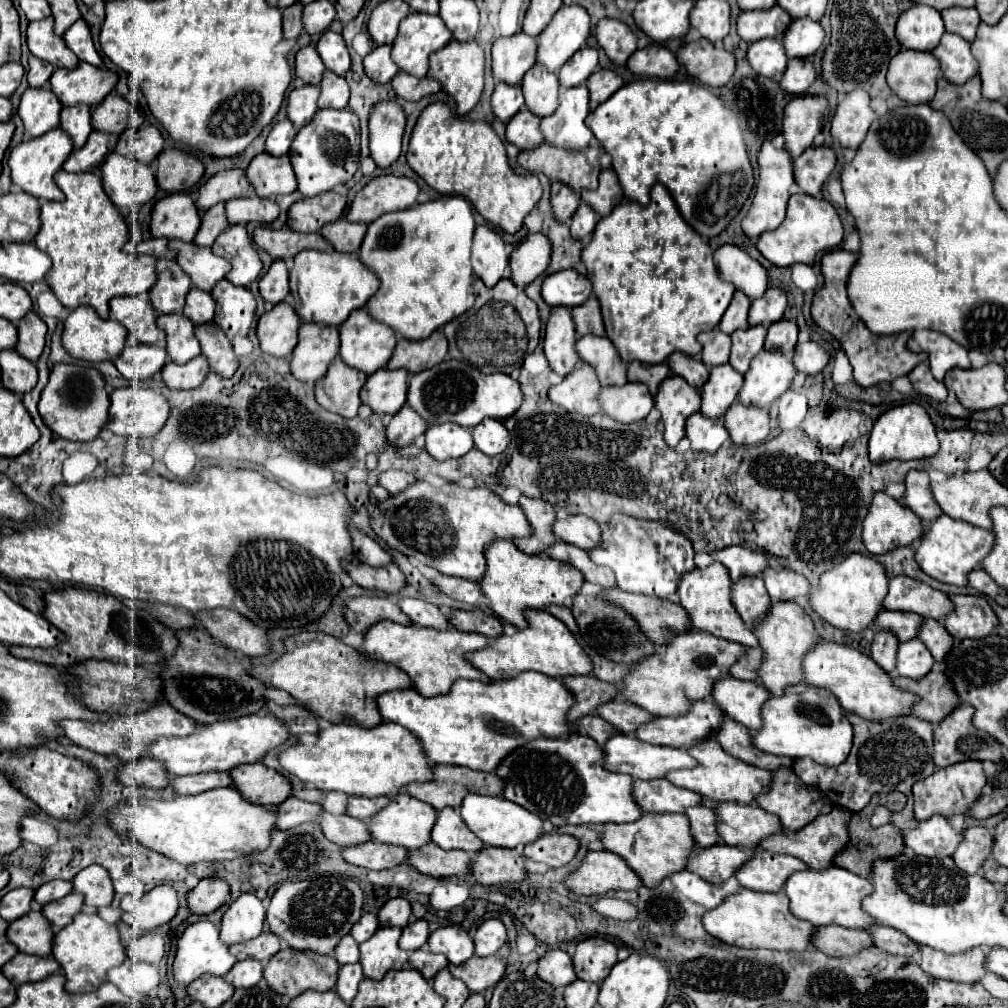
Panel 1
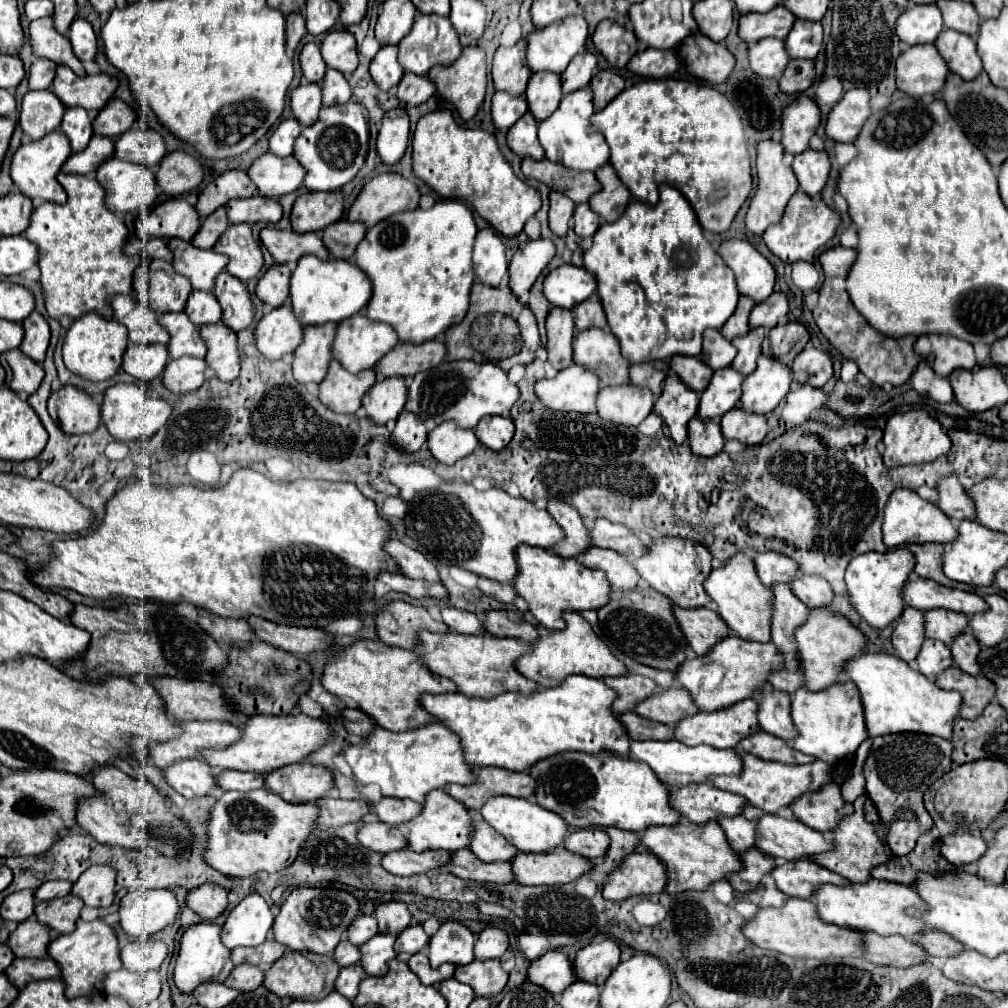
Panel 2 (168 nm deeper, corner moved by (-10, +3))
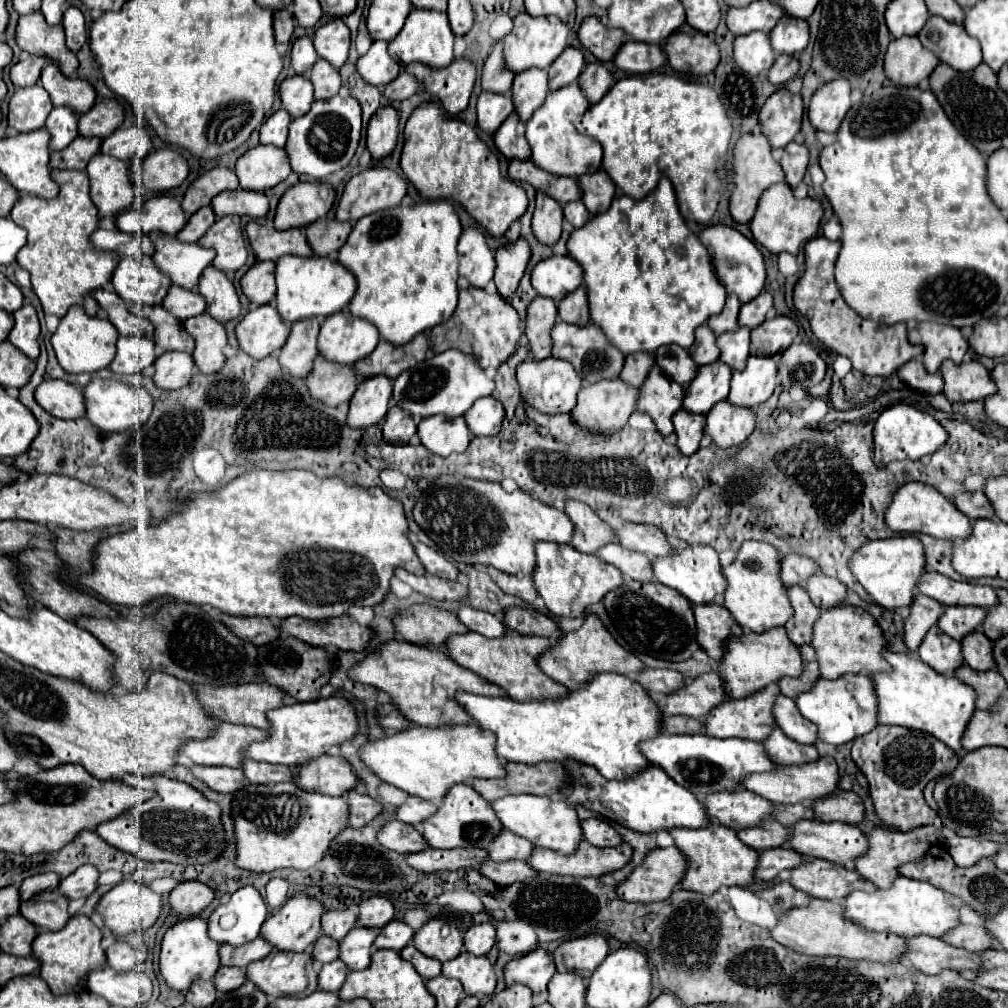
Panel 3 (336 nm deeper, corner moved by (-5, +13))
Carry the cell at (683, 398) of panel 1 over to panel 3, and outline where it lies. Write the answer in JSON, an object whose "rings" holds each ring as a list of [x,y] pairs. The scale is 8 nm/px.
{"rings":[[[653,366],[645,384],[639,388],[637,410],[651,416],[657,430],[667,436],[673,432],[671,416],[681,408],[685,390],[681,384],[665,376],[661,368]]]}

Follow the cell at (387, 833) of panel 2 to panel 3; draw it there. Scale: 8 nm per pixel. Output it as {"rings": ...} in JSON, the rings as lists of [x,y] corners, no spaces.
{"rings":[[[391,820],[381,828],[379,842],[385,848],[395,850],[399,854],[423,852],[425,848],[431,848],[429,844],[425,844],[425,838],[421,836],[421,832],[415,826],[399,822],[399,820]]]}

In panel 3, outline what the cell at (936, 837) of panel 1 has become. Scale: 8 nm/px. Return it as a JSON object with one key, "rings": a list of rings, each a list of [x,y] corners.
{"rings":[[[947,832],[947,850],[953,856],[955,864],[961,868],[973,866],[981,858],[993,858],[999,850],[999,842],[991,842],[985,838],[961,838],[953,832]]]}

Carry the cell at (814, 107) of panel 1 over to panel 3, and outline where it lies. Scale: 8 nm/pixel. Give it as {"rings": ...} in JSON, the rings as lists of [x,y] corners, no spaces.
{"rings":[[[781,88],[769,96],[761,108],[761,130],[767,136],[771,148],[787,146],[799,132],[803,120],[803,100],[799,94],[791,94]]]}

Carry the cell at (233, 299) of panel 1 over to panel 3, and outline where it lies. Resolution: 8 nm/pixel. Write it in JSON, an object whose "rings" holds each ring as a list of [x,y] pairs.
{"rings":[[[213,266],[205,268],[205,272],[201,274],[197,292],[201,292],[201,296],[207,302],[205,312],[213,316],[217,322],[227,322],[239,316],[241,312],[239,298],[233,282],[227,278],[225,272],[219,272]]]}

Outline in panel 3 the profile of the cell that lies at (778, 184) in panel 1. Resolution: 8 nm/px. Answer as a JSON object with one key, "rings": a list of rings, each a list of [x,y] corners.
{"rings":[[[743,134],[737,140],[737,144],[733,148],[731,170],[733,170],[733,178],[731,178],[731,190],[729,190],[731,192],[729,212],[737,224],[747,224],[755,214],[755,206],[757,206],[763,190],[777,184],[777,182],[783,182],[785,174],[783,174],[781,166],[773,160],[771,146],[763,134]]]}

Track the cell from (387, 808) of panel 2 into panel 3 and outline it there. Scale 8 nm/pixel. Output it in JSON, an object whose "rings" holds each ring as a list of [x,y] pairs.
{"rings":[[[409,796],[405,804],[399,806],[397,810],[397,820],[403,820],[407,824],[419,826],[421,820],[427,820],[429,816],[433,816],[433,812],[437,812],[437,804],[435,802],[427,802],[423,798],[417,796]]]}

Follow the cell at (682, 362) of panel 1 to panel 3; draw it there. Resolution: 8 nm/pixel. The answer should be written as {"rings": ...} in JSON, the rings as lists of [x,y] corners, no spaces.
{"rings":[[[669,344],[669,346],[661,346],[655,352],[655,360],[657,366],[671,378],[677,380],[677,384],[687,386],[695,376],[697,376],[697,364],[691,360],[691,356],[687,354],[685,348],[677,346],[677,344]]]}

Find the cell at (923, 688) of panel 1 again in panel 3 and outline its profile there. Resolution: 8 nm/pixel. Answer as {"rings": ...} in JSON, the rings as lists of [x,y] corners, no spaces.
{"rings":[[[961,666],[957,672],[957,678],[971,684],[979,698],[977,698],[977,708],[979,710],[985,710],[985,708],[991,708],[995,704],[995,700],[999,700],[1007,688],[1005,688],[1005,678],[997,672],[997,670],[985,670],[985,672],[979,672],[979,670],[973,670],[973,668],[965,668]]]}

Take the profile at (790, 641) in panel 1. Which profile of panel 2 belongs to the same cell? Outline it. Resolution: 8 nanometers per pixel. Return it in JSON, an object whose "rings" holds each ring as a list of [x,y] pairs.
{"rings":[[[812,608],[808,614],[808,622],[798,626],[794,632],[798,658],[800,658],[800,670],[804,676],[804,688],[810,692],[824,690],[826,686],[832,686],[838,680],[838,674],[842,672],[842,664],[850,660],[854,654],[858,654],[864,646],[864,634],[854,628],[844,616],[834,614],[828,608]]]}

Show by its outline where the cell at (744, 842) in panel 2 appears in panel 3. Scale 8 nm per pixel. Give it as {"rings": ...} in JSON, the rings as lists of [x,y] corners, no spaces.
{"rings":[[[767,820],[757,828],[745,828],[737,832],[739,840],[747,846],[763,852],[765,848],[783,848],[789,846],[789,828],[781,826],[777,820]]]}

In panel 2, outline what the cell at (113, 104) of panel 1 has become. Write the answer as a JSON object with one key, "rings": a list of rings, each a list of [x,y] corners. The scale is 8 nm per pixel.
{"rings":[[[112,98],[94,118],[94,132],[108,138],[118,138],[136,122],[136,112],[120,98]]]}

